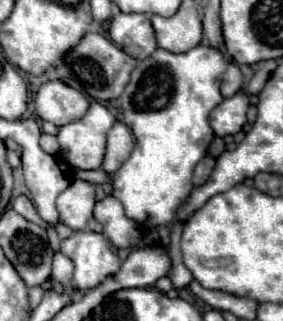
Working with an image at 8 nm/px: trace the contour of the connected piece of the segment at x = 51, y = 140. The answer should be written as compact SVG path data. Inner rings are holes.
M42 134L42 136L40 136L40 146L42 146L44 152L48 152L48 154L52 154L52 156L60 152L60 146L58 146L56 136L50 136L50 134Z

